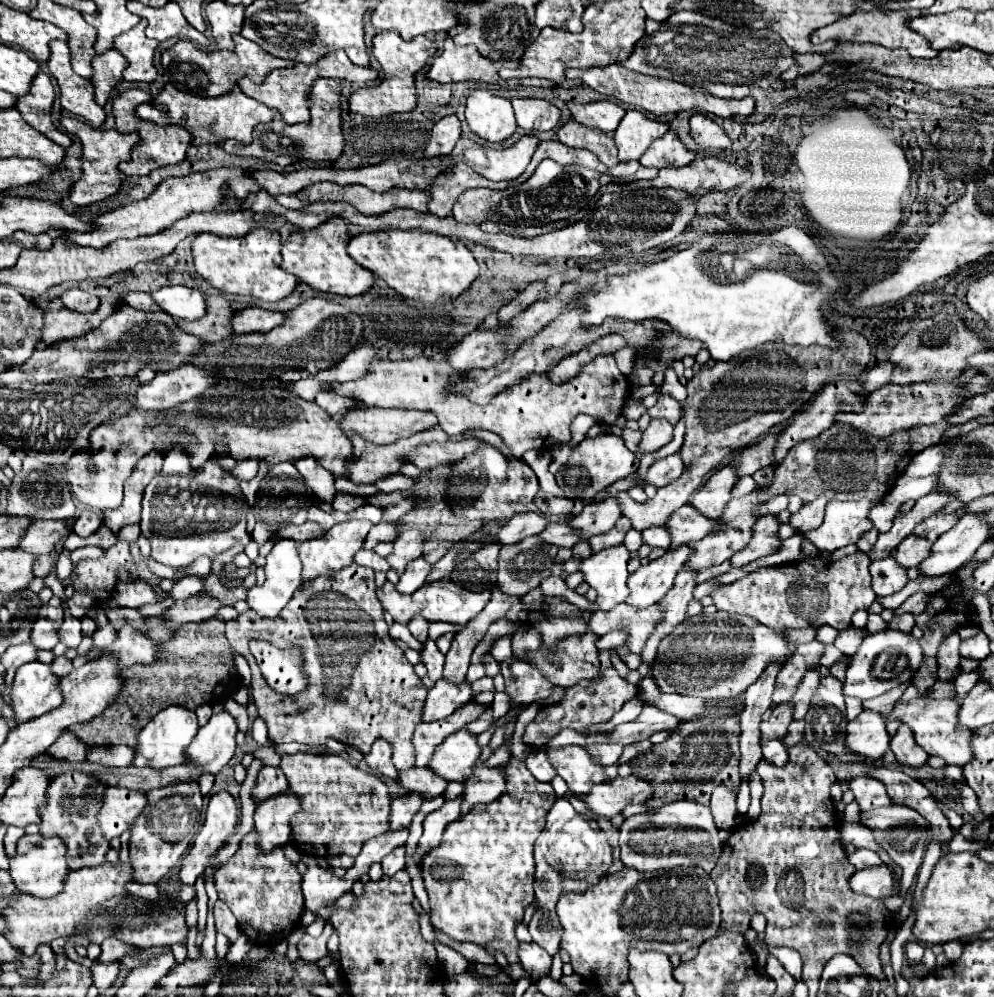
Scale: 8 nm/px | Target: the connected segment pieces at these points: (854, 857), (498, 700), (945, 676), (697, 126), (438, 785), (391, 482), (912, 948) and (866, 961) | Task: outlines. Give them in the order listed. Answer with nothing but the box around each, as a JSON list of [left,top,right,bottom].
[[848,849,882,869],[492,691,510,721],[938,633,960,681],[690,113,732,149],[398,767,448,797],[376,473,414,491],[906,941,924,963],[856,947,886,981]]

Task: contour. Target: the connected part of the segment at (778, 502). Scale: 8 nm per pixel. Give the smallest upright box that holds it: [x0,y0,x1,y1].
[756,495,789,517]

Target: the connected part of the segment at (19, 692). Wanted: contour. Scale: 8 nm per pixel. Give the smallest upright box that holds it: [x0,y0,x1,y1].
[10,663,62,723]

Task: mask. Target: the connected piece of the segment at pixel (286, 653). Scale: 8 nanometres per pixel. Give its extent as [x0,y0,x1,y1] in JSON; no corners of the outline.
[250,639,308,695]

